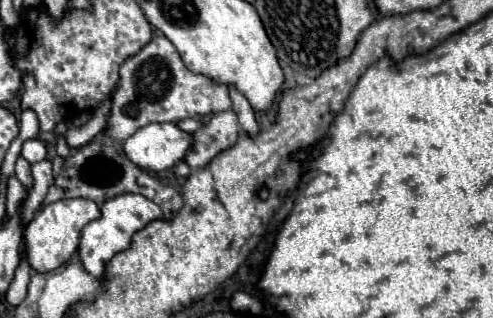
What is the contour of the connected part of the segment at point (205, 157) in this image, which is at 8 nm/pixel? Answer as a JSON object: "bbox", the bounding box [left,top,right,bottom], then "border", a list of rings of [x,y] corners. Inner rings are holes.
{"bbox":[183,110,241,170],"border":[[[233,110],[211,114],[211,118],[197,132],[193,132],[193,144],[183,160],[191,170],[205,166],[205,162],[209,162],[213,154],[219,154],[221,150],[227,150],[229,146],[233,146],[233,142],[237,142],[239,130],[241,126]]]}

